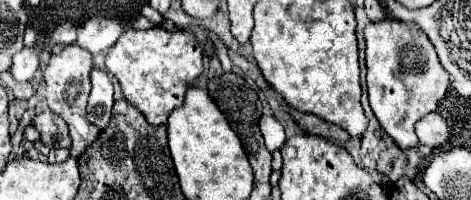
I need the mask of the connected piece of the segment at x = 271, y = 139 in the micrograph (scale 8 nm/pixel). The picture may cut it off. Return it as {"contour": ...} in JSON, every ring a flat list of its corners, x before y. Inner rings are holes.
{"contour":[[260,117,258,125,260,125,260,133,262,133,264,141,266,141,266,149,270,153,284,145,284,141,286,141,284,127,276,117]]}

